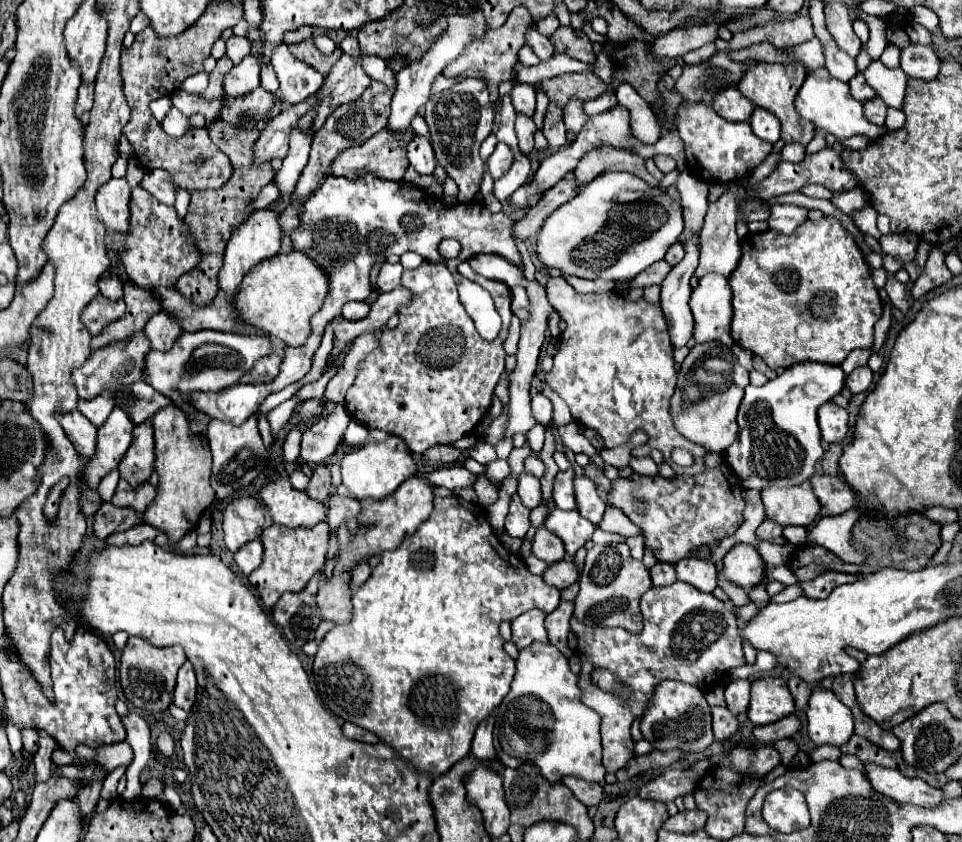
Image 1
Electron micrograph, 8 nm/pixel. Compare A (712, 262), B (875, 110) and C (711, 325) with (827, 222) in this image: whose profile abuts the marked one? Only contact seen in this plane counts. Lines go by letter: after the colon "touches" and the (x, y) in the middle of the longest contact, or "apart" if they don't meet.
A: touches (739, 258)
B: apart
C: touches (732, 309)

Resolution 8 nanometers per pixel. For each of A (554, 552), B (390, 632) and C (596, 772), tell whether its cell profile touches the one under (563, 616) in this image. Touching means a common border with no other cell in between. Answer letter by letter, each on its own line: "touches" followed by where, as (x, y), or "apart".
A: apart
B: touches (555, 608)
C: touches (558, 649)

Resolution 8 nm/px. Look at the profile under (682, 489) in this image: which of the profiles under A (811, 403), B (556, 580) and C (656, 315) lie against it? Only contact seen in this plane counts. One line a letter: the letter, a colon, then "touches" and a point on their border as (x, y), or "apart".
A: touches (732, 471)
B: apart
C: touches (698, 473)

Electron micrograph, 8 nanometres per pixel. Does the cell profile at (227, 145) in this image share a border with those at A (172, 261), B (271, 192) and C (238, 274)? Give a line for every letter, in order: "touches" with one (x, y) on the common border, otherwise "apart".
A: touches (196, 250)
B: touches (260, 191)
C: touches (225, 248)

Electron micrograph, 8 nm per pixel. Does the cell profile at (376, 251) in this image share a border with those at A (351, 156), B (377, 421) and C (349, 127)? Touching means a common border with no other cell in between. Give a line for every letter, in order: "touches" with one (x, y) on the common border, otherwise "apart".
A: touches (365, 174)
B: touches (432, 261)
C: touches (303, 202)

